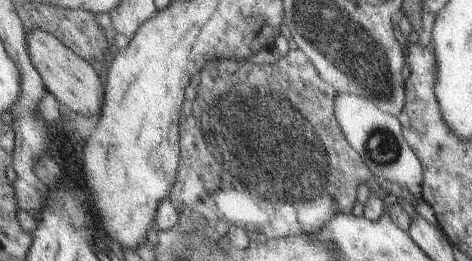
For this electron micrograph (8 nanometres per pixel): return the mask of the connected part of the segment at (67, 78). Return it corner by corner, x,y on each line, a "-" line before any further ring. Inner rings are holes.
30,28
24,30
24,33
29,62
36,68
47,92
52,93
61,107
66,106
74,113
97,117
102,103
102,87
100,87
98,75
90,69
90,65
82,59
78,61
78,57
70,48
66,49
56,36
52,37
46,30

